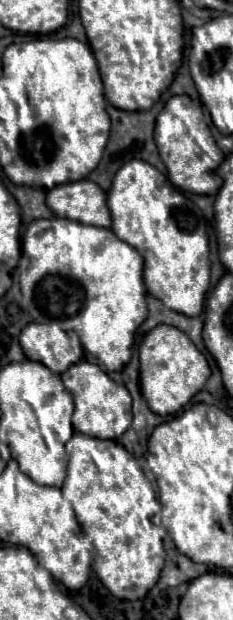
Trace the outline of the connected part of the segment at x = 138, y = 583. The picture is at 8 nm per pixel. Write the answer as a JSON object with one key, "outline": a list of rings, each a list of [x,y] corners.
{"outline":[[[75,433],[67,447],[69,465],[67,465],[67,477],[61,487],[65,501],[71,503],[77,521],[85,533],[93,537],[93,571],[101,579],[101,583],[117,597],[117,599],[129,599],[137,601],[147,595],[147,591],[157,583],[159,573],[163,569],[163,541],[159,535],[159,525],[155,525],[155,515],[159,513],[159,503],[155,499],[155,491],[145,477],[145,473],[139,469],[135,457],[117,441],[101,441],[95,437],[87,437],[83,433]]]}

